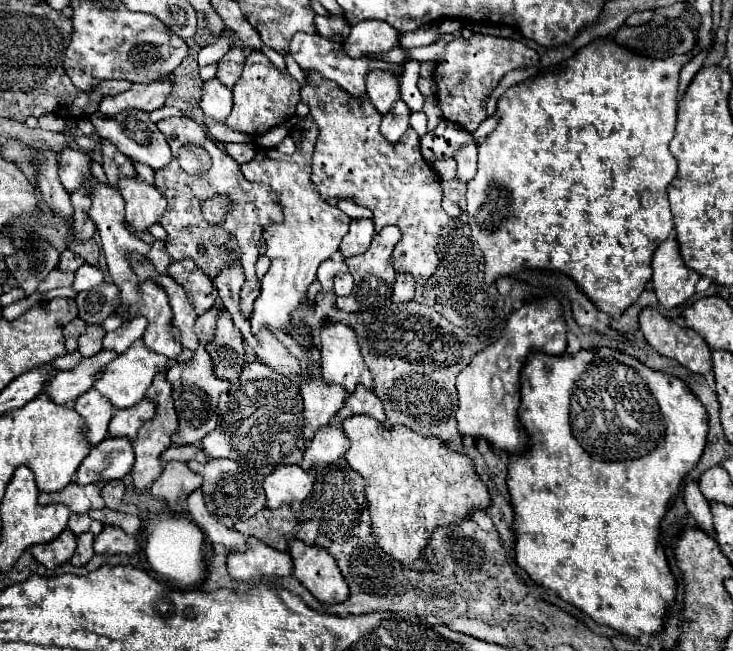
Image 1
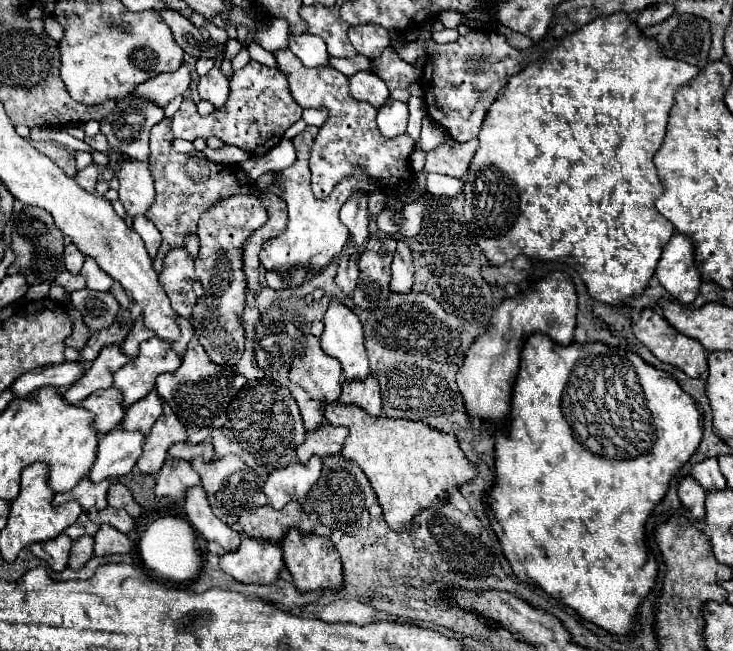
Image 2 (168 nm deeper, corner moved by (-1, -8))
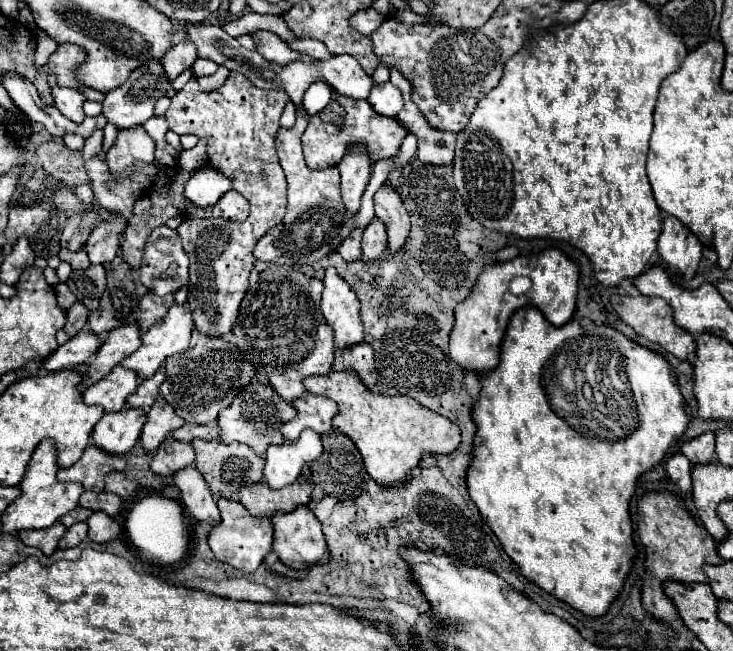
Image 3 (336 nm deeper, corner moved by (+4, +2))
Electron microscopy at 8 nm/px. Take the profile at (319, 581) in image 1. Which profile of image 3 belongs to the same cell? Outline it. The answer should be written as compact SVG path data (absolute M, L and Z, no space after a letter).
M304 506L292 512L278 512L272 516L274 526L274 552L278 554L280 562L292 570L308 570L316 564L326 564L330 560L330 550L322 532L322 524L314 516L314 512Z

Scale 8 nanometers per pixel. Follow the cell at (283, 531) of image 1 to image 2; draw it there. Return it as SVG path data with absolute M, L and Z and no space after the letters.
M289 502L283 510L275 510L271 506L247 510L239 518L239 526L247 536L269 542L281 542L289 528L299 528L303 534L311 534L315 522L317 514L303 512L299 502Z

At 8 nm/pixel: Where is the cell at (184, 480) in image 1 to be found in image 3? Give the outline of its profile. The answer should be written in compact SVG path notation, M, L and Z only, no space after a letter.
M170 436L158 446L150 470L158 476L172 476L174 472L188 468L194 464L194 448L190 444L182 444L172 440Z

